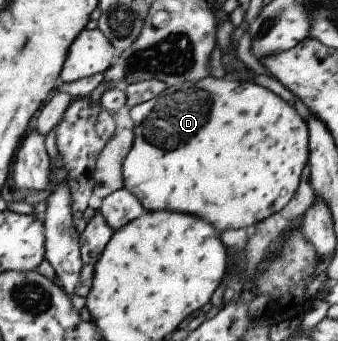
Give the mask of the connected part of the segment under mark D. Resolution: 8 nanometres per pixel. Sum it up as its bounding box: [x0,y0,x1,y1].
[121,76,308,235]

